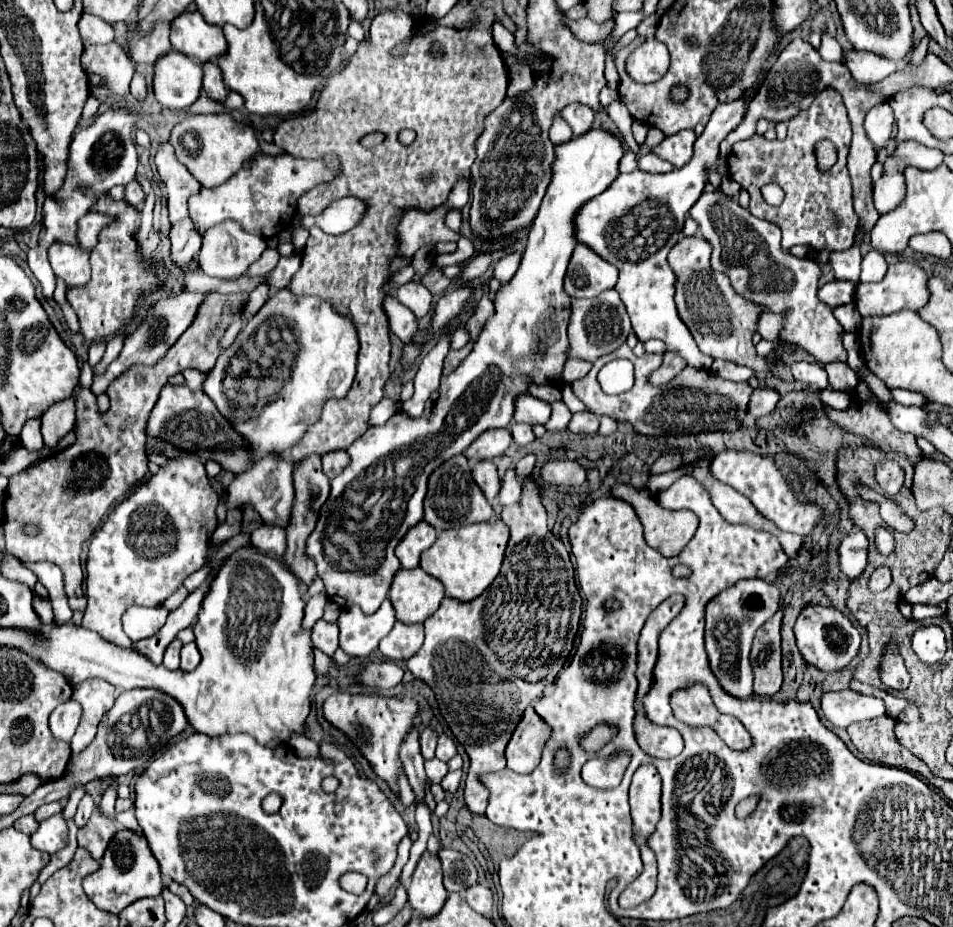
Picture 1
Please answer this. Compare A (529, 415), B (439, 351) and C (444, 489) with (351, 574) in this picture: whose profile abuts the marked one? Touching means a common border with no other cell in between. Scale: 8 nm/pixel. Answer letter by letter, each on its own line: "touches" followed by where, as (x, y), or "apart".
A: touches (514, 405)
B: touches (416, 415)
C: touches (428, 479)

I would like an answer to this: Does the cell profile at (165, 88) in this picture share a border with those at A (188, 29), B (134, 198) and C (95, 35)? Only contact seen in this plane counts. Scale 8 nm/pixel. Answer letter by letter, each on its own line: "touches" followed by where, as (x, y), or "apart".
A: touches (186, 57)
B: apart
C: apart

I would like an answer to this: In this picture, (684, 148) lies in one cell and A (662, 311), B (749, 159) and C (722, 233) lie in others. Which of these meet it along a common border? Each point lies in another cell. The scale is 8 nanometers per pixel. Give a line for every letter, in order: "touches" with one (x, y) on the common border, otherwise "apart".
A: touches (691, 158)
B: apart
C: apart

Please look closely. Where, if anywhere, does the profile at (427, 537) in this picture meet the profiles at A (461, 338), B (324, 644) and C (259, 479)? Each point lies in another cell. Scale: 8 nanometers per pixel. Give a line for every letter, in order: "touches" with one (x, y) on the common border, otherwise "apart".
A: apart
B: apart
C: apart

